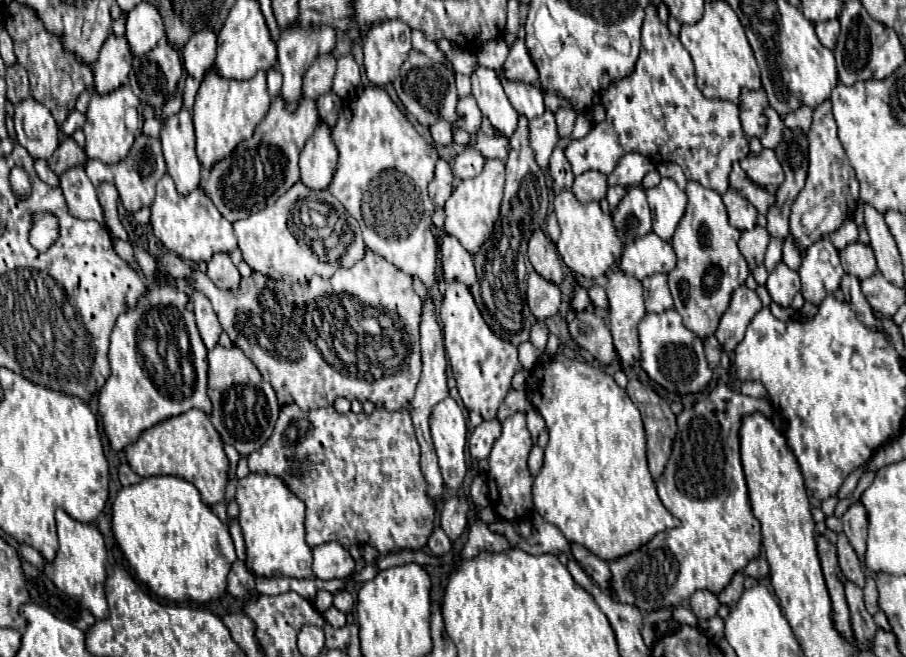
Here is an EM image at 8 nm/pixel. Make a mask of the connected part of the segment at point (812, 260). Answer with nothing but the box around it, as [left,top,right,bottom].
[799,238,843,304]

